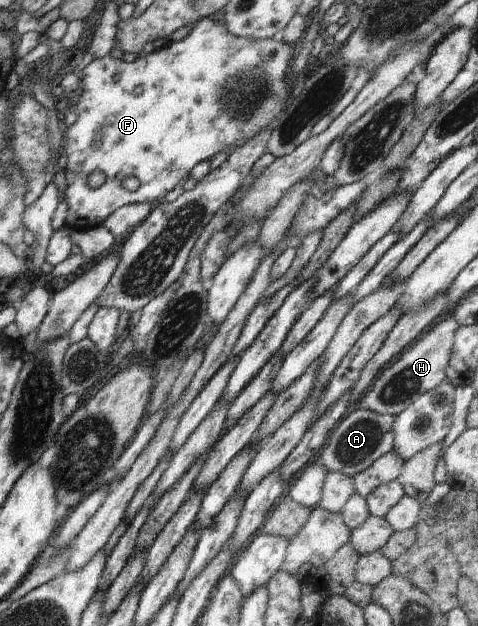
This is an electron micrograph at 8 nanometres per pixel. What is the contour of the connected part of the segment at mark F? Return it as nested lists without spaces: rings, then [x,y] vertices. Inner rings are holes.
[[[206,17],[195,22],[195,27],[191,30],[191,33],[181,42],[170,42],[160,50],[155,49],[151,54],[142,52],[133,62],[125,63],[119,59],[112,58],[110,55],[105,56],[103,59],[94,59],[84,69],[83,79],[80,80],[81,88],[84,88],[84,90],[81,90],[81,98],[79,98],[79,104],[75,108],[78,114],[77,121],[69,129],[63,129],[63,141],[60,147],[60,150],[67,149],[69,158],[65,169],[66,182],[68,184],[63,196],[69,207],[68,223],[76,226],[97,227],[102,225],[115,210],[126,205],[159,204],[169,192],[184,182],[197,164],[203,161],[211,161],[221,152],[225,152],[225,150],[235,150],[235,148],[243,145],[259,132],[266,130],[271,125],[271,122],[287,108],[288,102],[293,98],[290,93],[292,86],[288,87],[285,84],[285,80],[289,77],[297,50],[297,45],[285,43],[283,40],[279,40],[278,37],[258,40],[235,37],[227,31],[223,21],[215,22]],[[116,73],[119,76],[119,80],[114,78]],[[137,88],[141,88],[139,94],[135,92]],[[97,141],[101,142],[101,146],[94,146]],[[96,171],[103,172],[105,182],[100,188],[93,189],[87,185],[87,181],[89,176]],[[131,176],[139,180],[139,188],[135,192],[130,192],[122,186],[122,181],[125,177]]]

